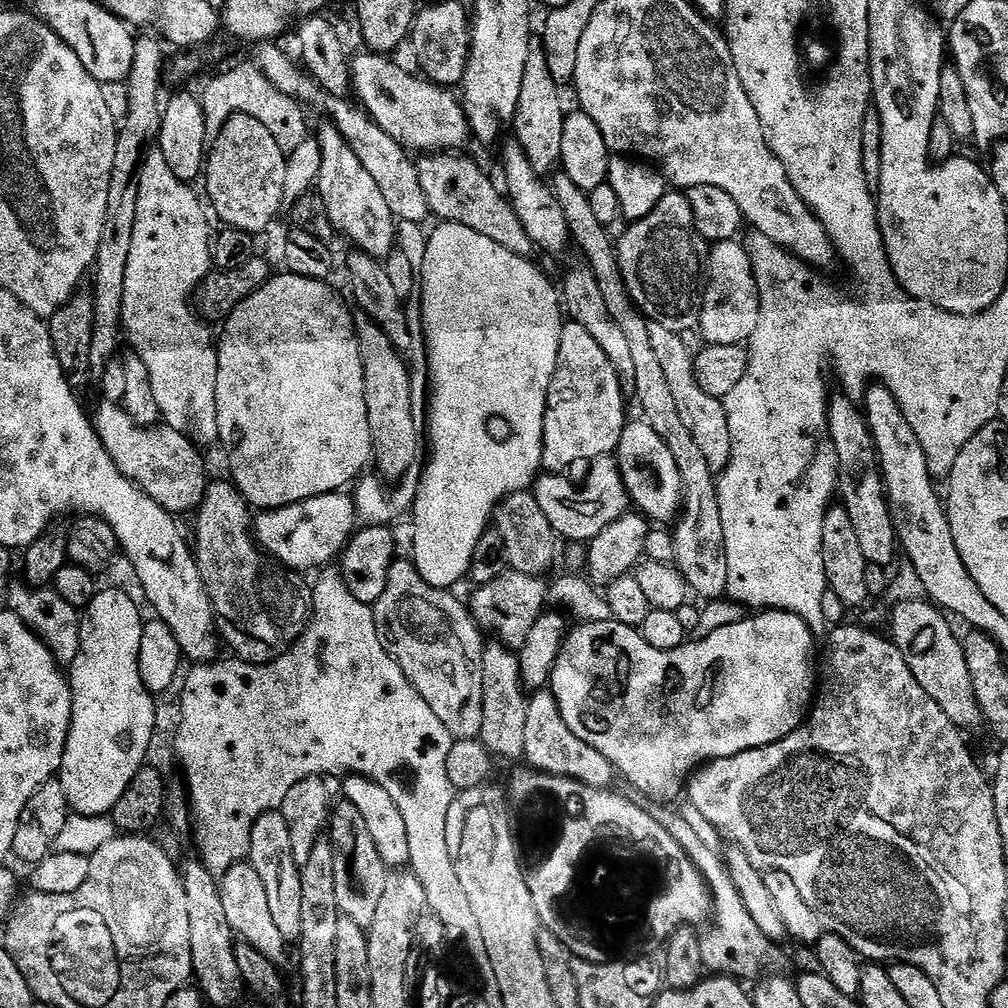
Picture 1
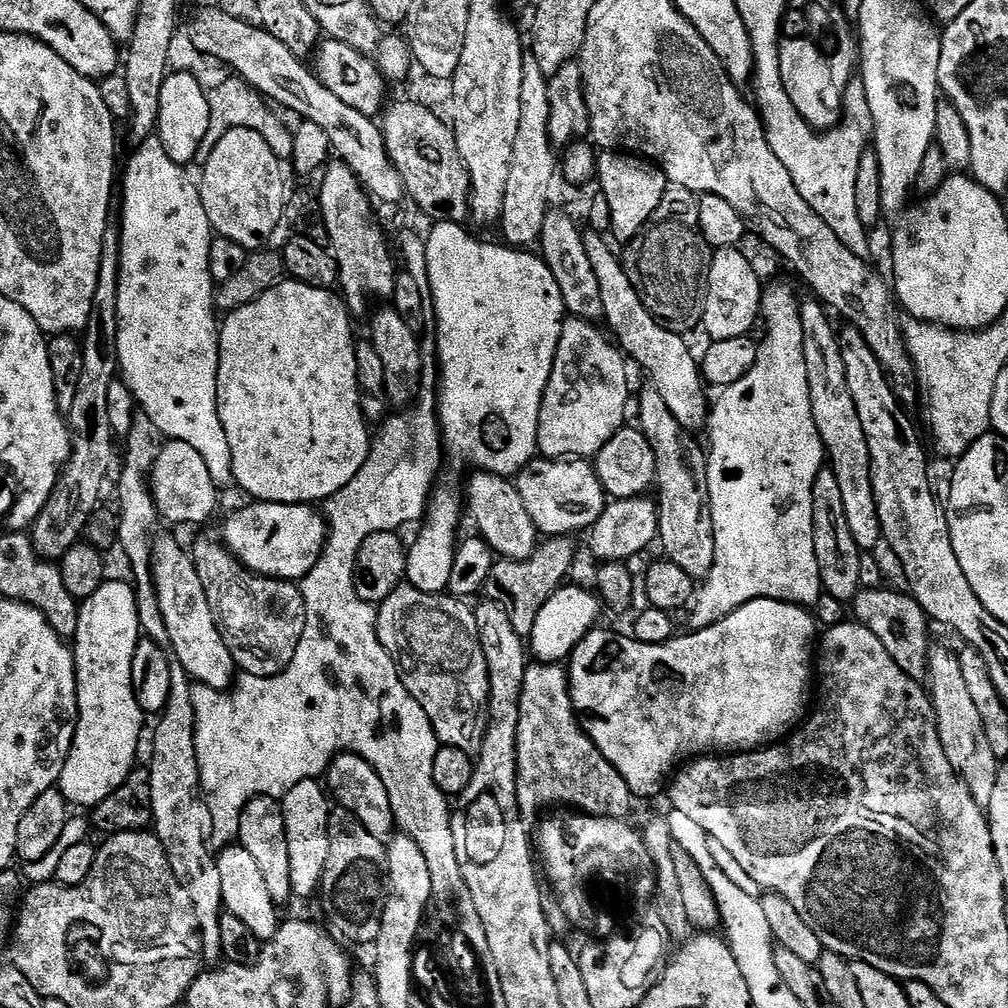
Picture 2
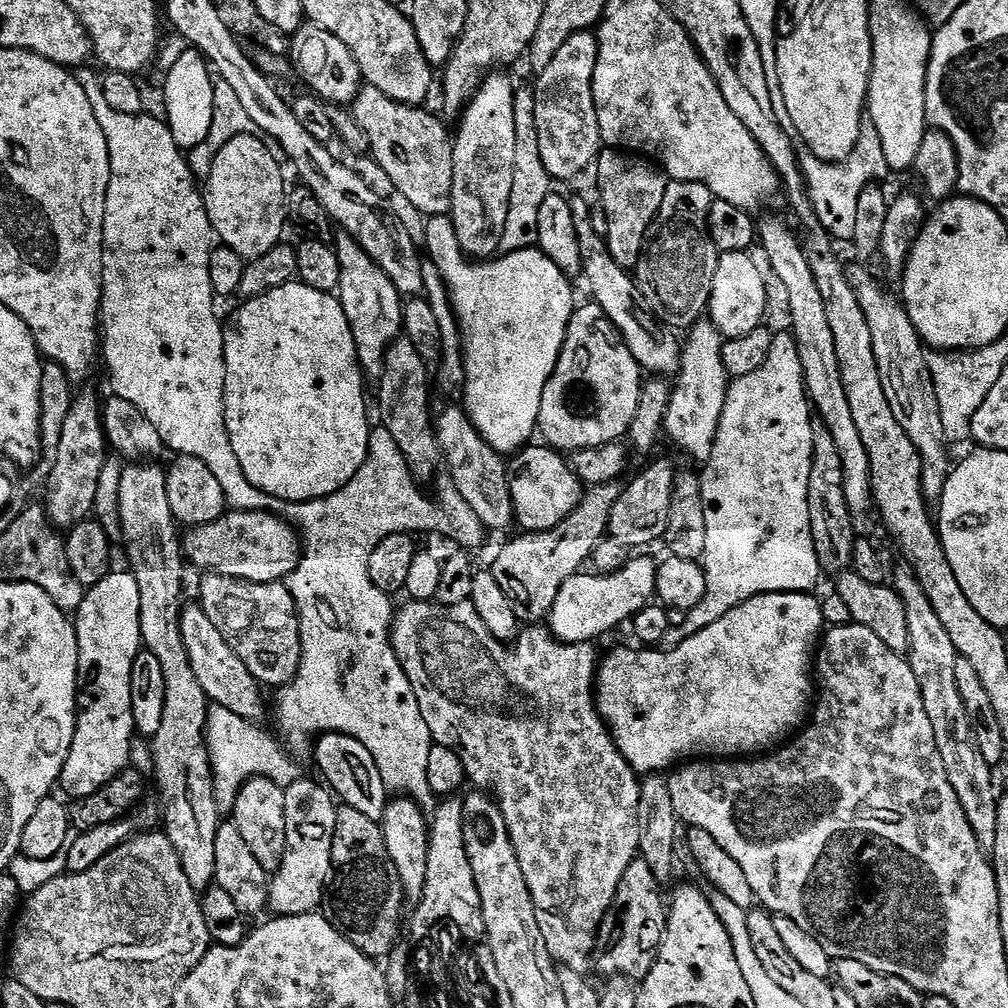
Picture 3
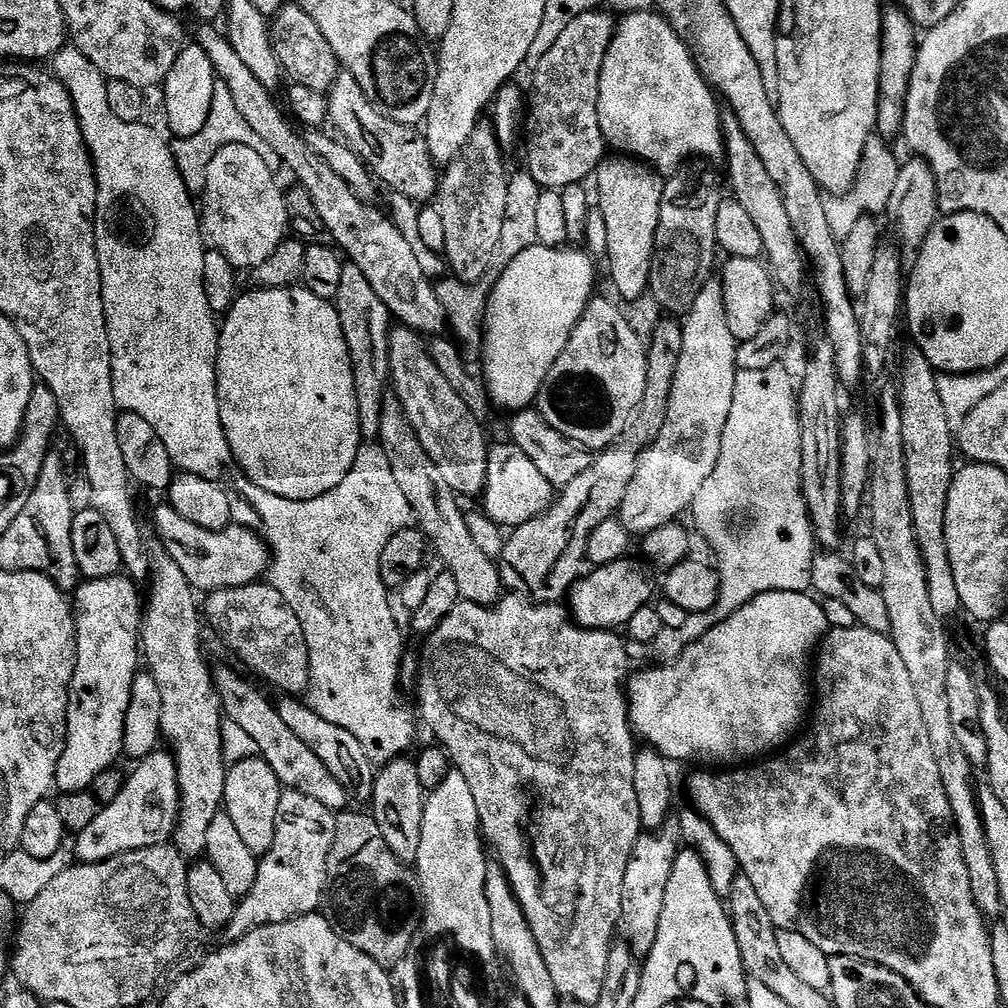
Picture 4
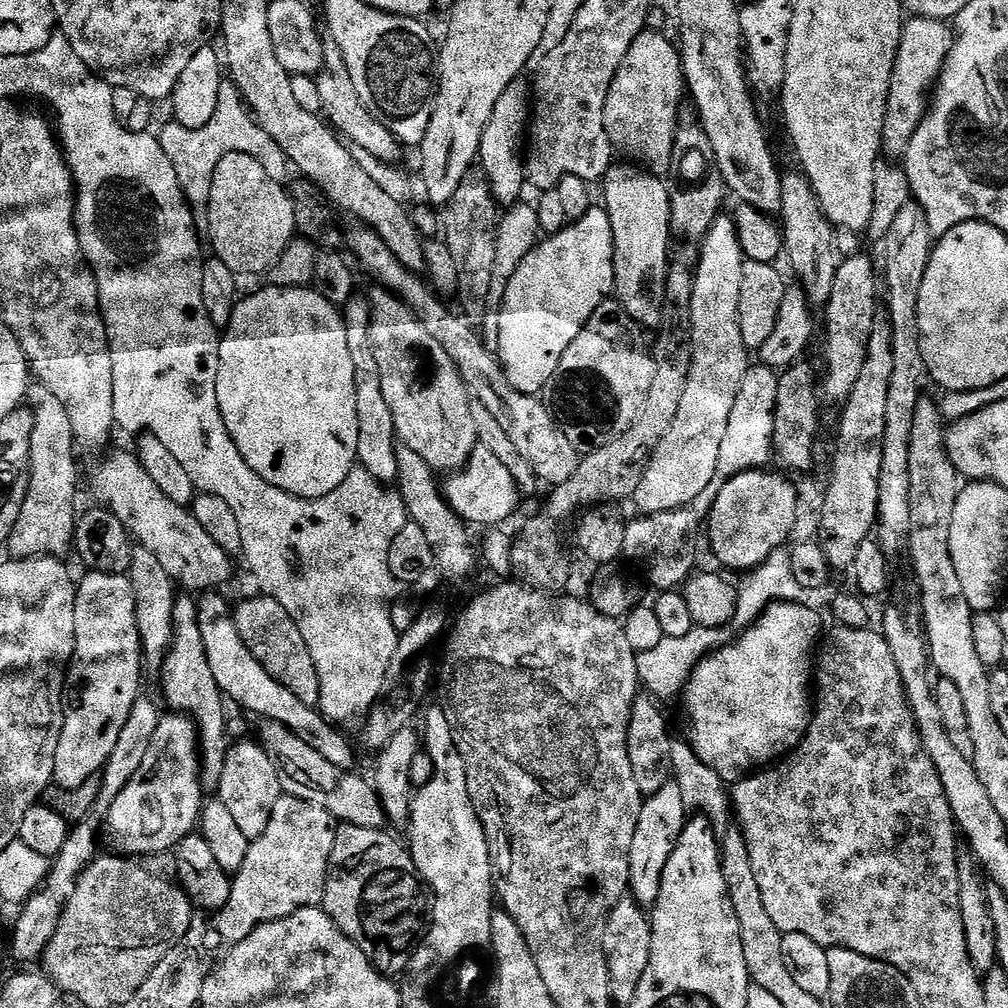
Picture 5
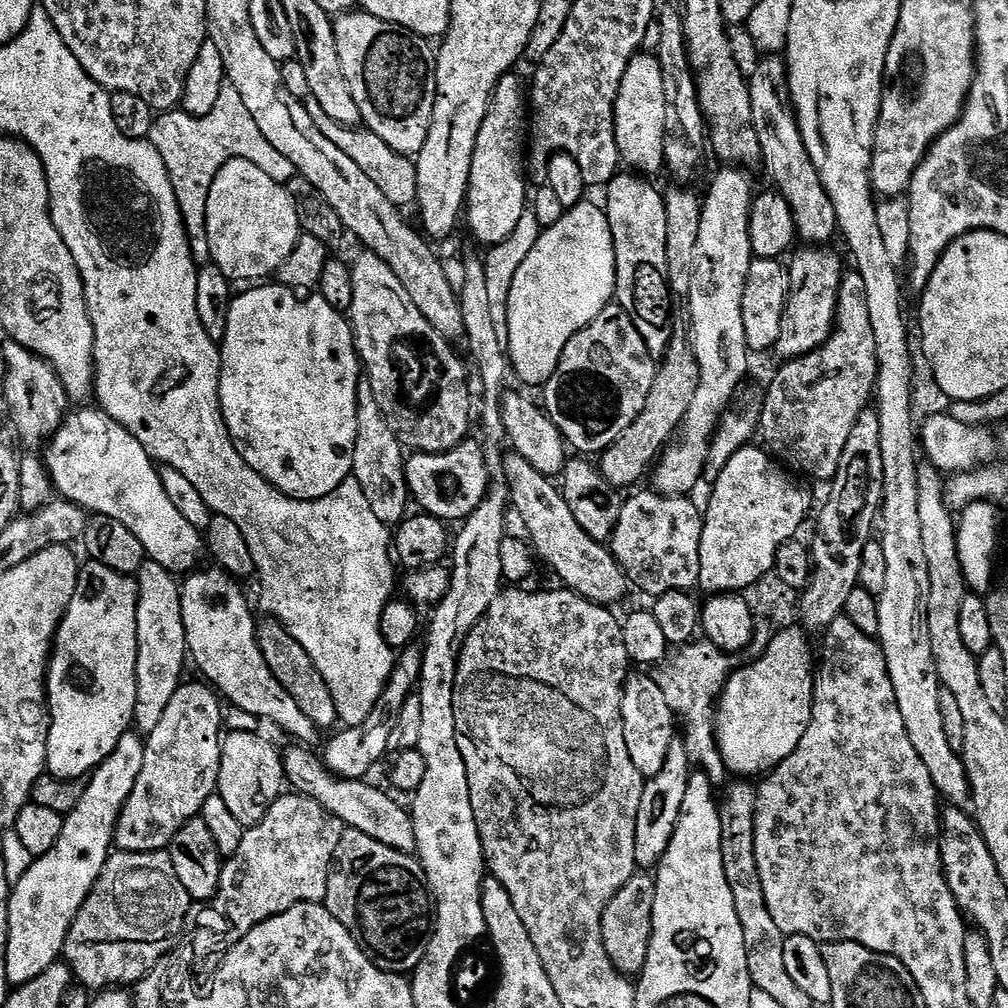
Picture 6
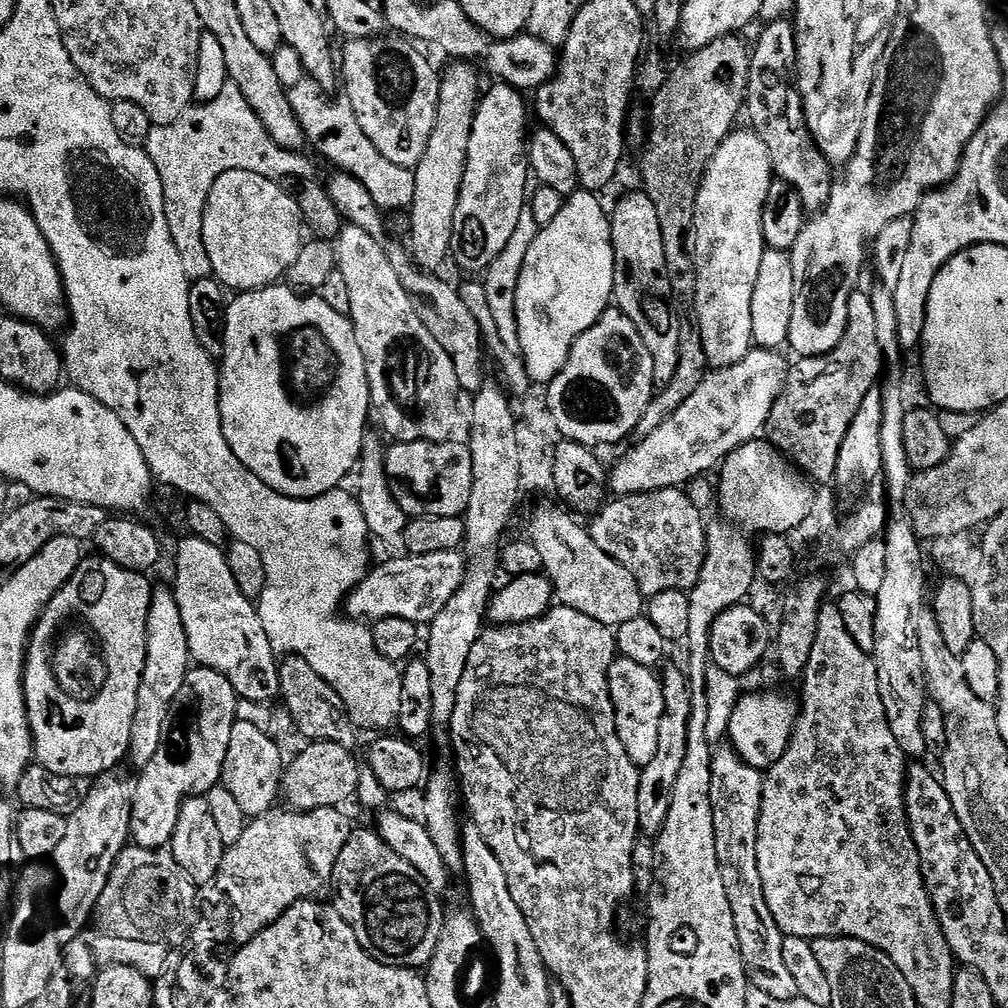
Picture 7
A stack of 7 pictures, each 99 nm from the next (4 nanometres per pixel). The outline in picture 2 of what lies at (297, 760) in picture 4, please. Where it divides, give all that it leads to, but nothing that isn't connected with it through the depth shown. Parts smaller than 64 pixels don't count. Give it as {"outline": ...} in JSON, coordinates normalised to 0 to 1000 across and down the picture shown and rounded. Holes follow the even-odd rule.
{"outline":[[[171,532],[154,533],[151,541],[151,576],[157,597],[161,600],[161,611],[165,613],[167,639],[174,658],[179,659],[193,678],[218,686],[231,682],[234,675],[232,669],[235,670],[236,664],[218,628],[214,606],[204,593],[204,585],[200,585],[200,573],[196,573],[189,551],[184,545],[182,548]]]}

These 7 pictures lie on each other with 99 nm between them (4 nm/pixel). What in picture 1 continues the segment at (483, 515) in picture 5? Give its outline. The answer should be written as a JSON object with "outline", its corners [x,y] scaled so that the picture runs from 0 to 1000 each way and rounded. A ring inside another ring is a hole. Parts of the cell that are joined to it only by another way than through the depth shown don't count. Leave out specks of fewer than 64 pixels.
{"outline":[[[594,452],[582,464],[583,473],[576,484],[566,480],[560,470],[537,471],[530,481],[532,497],[538,504],[538,510],[542,510],[548,527],[553,533],[560,535],[561,532],[563,538],[585,538],[597,530],[601,522],[612,519],[618,513],[615,511],[625,504],[623,487],[607,452]]]}

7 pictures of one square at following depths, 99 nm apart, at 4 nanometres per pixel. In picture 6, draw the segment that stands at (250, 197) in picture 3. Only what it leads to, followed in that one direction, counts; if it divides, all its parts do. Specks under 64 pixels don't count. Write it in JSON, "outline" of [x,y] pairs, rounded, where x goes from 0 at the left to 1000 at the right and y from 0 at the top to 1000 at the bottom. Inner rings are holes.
{"outline":[[[229,159],[224,161],[224,165],[220,165],[220,169],[216,169],[216,173],[208,185],[208,196],[204,196],[204,228],[208,236],[209,261],[216,268],[220,268],[220,272],[228,280],[235,280],[234,278],[250,278],[246,280],[265,279],[267,275],[278,267],[280,260],[284,260],[284,256],[288,256],[288,248],[292,248],[296,236],[300,233],[298,221],[296,220],[296,208],[292,208],[292,200],[288,196],[285,186],[272,181],[272,177],[268,177],[268,173],[263,173],[259,167],[252,165],[252,161],[247,159]]]}

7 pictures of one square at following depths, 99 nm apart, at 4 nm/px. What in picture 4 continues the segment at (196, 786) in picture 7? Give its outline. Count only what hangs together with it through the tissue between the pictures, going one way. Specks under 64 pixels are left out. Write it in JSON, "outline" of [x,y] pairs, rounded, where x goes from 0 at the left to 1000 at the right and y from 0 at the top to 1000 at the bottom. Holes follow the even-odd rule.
{"outline":[[[170,745],[150,746],[144,754],[138,755],[130,767],[126,767],[121,784],[113,796],[109,796],[85,819],[85,823],[74,826],[75,850],[81,857],[105,855],[117,847],[141,843],[149,839],[166,837],[172,832],[175,817],[179,813],[179,781],[175,753]]]}

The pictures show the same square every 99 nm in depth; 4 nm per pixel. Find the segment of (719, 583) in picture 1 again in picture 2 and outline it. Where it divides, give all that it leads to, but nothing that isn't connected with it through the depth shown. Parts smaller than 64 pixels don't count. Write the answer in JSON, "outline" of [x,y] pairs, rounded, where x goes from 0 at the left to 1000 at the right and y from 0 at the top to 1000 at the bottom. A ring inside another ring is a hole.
{"outline":[[[644,383],[635,389],[635,418],[633,424],[639,430],[641,436],[645,438],[649,446],[651,454],[651,477],[653,488],[655,484],[655,492],[653,491],[653,507],[655,510],[655,526],[653,529],[653,540],[659,543],[658,551],[664,556],[668,556],[673,562],[677,562],[677,565],[681,565],[681,569],[685,569],[687,574],[691,577],[697,577],[702,574],[704,565],[708,562],[710,555],[708,554],[708,518],[706,517],[706,508],[702,505],[702,449],[699,441],[690,438],[691,434],[684,429],[682,425],[677,423],[677,419],[673,419],[673,415],[669,415],[669,411],[665,411],[665,403],[661,403],[661,395],[655,390],[654,385]]]}

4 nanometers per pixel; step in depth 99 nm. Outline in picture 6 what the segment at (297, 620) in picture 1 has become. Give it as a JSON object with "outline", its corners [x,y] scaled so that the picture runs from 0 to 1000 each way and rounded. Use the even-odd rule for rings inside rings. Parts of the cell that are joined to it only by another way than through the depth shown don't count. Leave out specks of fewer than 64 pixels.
{"outline":[[[269,613],[257,616],[254,632],[260,645],[260,653],[264,653],[264,661],[268,661],[268,669],[272,669],[272,673],[280,677],[284,688],[288,688],[288,692],[296,696],[304,712],[308,712],[308,716],[312,716],[312,720],[315,723],[324,724],[329,721],[332,723],[335,711],[331,700],[331,688],[327,688],[327,681],[323,681],[323,673],[315,669],[315,661],[312,661],[308,649],[304,649],[304,645],[300,645],[300,640],[292,633],[288,633],[285,625],[275,615]]]}

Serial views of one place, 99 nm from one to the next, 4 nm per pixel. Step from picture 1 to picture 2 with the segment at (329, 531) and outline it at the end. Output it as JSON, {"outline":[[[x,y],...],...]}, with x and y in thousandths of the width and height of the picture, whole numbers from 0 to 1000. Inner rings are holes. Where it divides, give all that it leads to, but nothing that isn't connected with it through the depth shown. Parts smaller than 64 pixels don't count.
{"outline":[[[246,498],[243,504],[238,504],[222,520],[220,539],[238,559],[242,560],[258,571],[271,571],[274,575],[297,577],[302,574],[321,549],[321,540],[325,537],[325,517],[320,507],[314,506],[309,500],[263,500],[261,498]]]}

